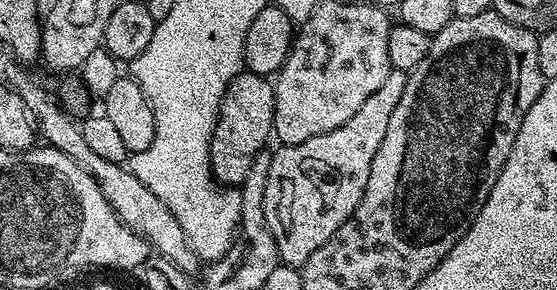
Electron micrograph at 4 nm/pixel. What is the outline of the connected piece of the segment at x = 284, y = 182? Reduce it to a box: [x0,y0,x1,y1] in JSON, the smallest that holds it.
[265,68,408,269]

